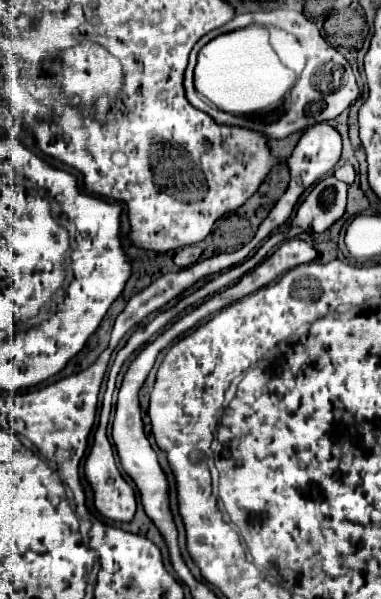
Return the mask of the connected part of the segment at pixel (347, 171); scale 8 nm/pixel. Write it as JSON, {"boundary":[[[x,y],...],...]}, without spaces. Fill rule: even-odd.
{"boundary":[[[344,164],[344,166],[340,166],[340,168],[336,168],[336,170],[334,170],[334,176],[336,176],[338,180],[346,182],[346,184],[352,184],[352,182],[354,182],[354,178],[356,178],[356,172],[354,172],[354,166]]]}

